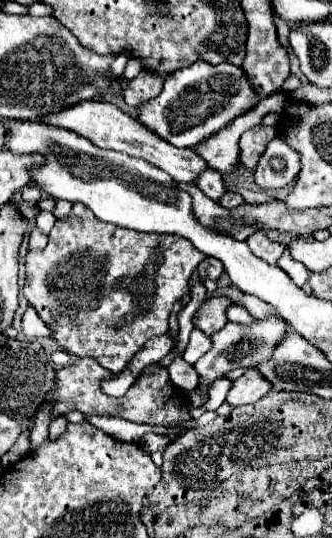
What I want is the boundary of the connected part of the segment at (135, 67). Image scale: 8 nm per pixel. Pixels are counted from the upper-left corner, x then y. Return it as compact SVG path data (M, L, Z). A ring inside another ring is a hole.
M132 58L131 60L128 61L126 64L124 73L123 73L123 78L130 81L137 77L143 70L141 60L139 58Z

